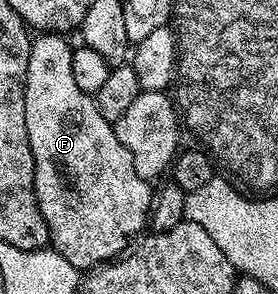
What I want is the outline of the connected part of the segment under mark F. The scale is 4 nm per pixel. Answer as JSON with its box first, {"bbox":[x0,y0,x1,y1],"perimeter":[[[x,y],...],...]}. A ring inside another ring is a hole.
{"bbox":[25,32,155,270],"perimeter":[[[47,32],[32,41],[25,75],[27,138],[31,138],[35,158],[35,194],[49,227],[51,247],[78,270],[92,270],[120,257],[130,247],[129,239],[150,219],[155,192],[150,181],[135,174],[127,146],[119,142],[110,120],[99,114],[96,99],[79,90],[71,74],[74,45],[65,40],[64,35]]]}

